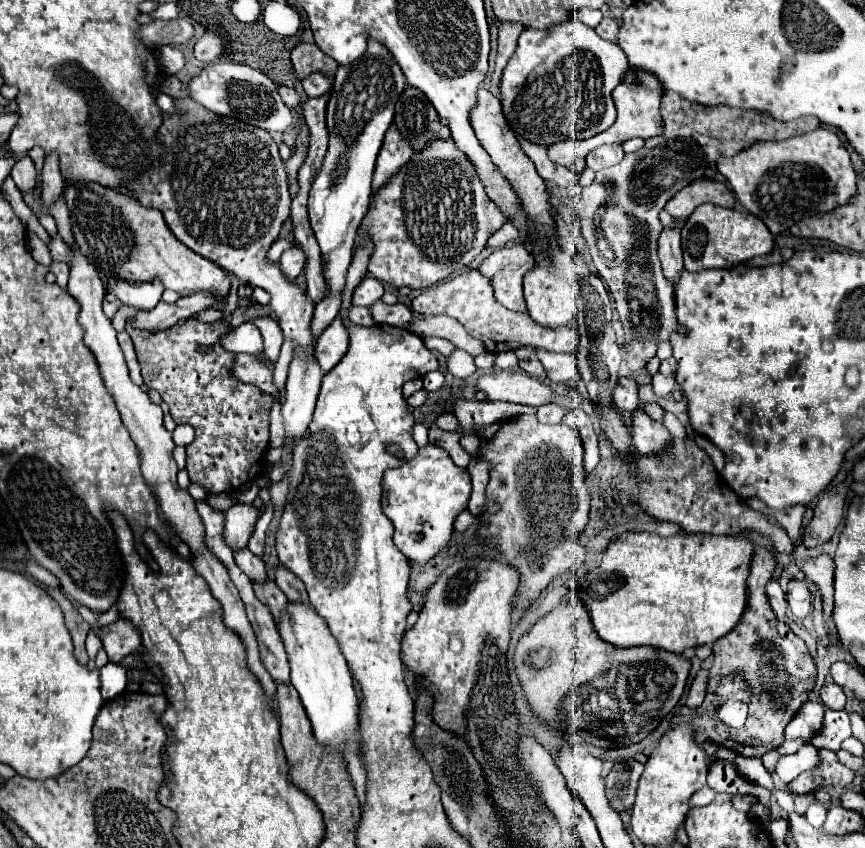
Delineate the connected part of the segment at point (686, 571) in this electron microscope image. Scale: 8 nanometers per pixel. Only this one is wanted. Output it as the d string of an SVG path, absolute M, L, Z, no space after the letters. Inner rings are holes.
M627 532L621 534L619 538L615 538L601 562L601 570L603 574L609 574L609 578L613 578L611 586L607 586L607 594L597 594L595 598L589 596L583 602L587 604L589 612L591 612L591 620L595 626L595 632L609 644L613 646L625 646L625 648L633 648L633 646L655 646L655 648L665 648L669 652L675 654L683 654L687 648L697 648L703 644L713 644L715 640L727 636L727 632L731 632L735 628L735 624L739 624L745 608L747 608L747 576L751 570L751 558L753 558L753 542L751 538L747 538L747 534L743 536L707 536L707 534L675 534L675 536L659 536L659 534L649 534L649 532Z

